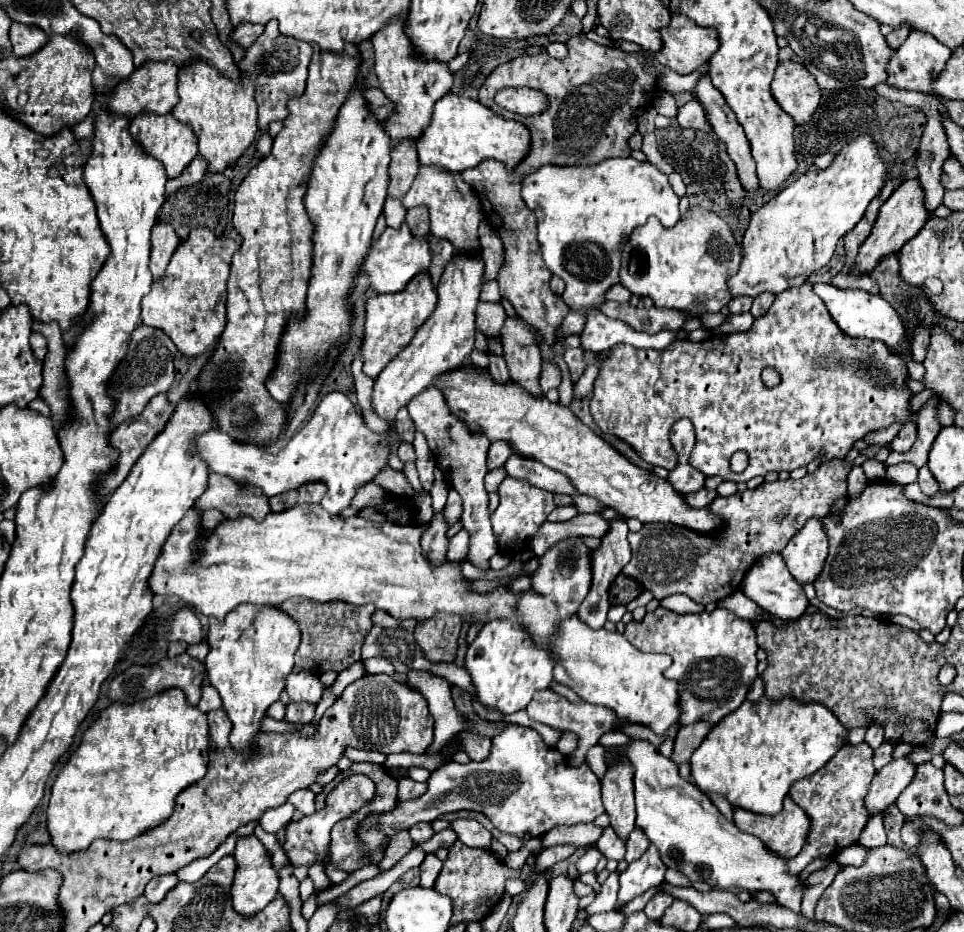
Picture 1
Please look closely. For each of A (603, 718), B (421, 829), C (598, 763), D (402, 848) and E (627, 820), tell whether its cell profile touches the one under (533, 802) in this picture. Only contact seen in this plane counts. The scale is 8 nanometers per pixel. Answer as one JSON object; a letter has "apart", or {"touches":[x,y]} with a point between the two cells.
{"A":{"touches":[574,765]},"B":{"touches":[418,823]},"C":{"touches":[592,770]},"D":{"touches":[395,834]},"E":{"touches":[601,798]}}

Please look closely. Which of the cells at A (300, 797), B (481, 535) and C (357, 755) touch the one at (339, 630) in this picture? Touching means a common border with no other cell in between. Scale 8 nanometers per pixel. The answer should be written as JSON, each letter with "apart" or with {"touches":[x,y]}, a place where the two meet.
{"A":"apart","B":"apart","C":"apart"}

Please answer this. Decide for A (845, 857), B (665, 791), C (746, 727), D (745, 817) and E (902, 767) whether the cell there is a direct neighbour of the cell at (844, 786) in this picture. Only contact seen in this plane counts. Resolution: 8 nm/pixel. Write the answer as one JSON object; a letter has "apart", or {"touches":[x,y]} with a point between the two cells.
{"A":{"touches":[843,848]},"B":{"touches":[788,870]},"C":{"touches":[817,770]},"D":{"touches":[809,824]},"E":{"touches":[867,793]}}

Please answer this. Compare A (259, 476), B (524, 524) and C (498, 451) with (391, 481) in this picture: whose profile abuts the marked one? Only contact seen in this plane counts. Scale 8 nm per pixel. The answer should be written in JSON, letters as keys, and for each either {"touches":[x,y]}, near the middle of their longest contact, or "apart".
{"A":{"touches":[379,473]},"B":"apart","C":"apart"}

